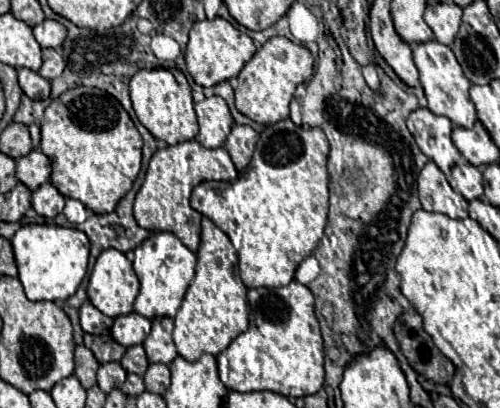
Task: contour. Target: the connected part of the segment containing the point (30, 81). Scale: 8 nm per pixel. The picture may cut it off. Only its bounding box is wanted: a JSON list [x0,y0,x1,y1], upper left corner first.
[18,67,50,99]

